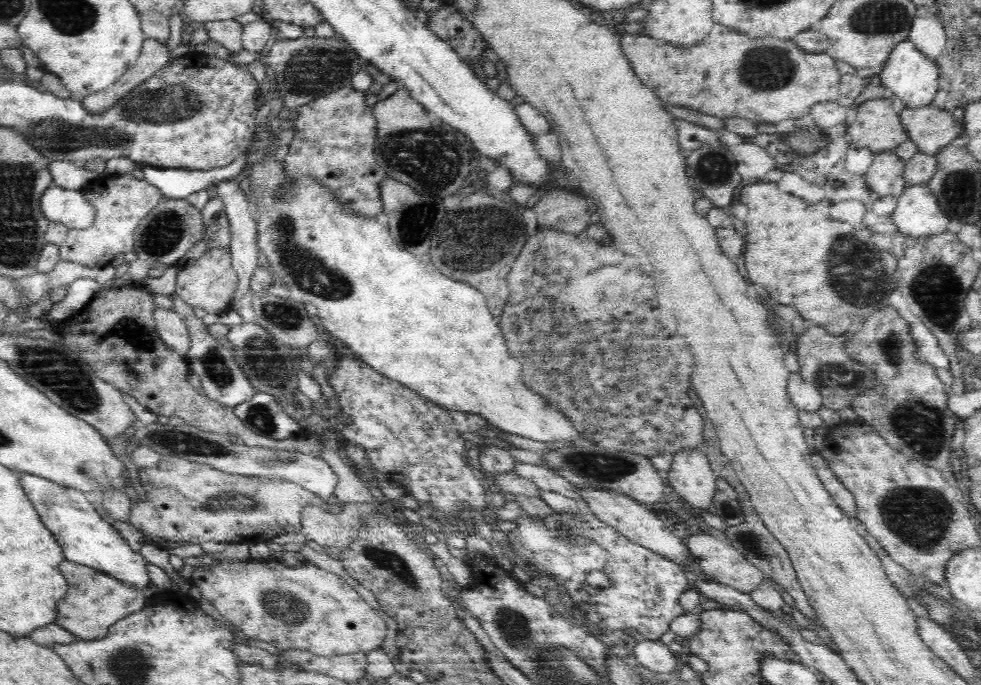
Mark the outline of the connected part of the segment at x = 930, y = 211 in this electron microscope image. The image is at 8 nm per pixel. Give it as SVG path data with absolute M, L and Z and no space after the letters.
M924 182L905 187L897 198L891 218L902 234L912 238L940 234L947 230L949 222L931 187Z

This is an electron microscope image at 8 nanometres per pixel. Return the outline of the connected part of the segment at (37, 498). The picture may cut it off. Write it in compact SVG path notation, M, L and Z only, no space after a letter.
M30 473L20 474L20 485L28 494L32 506L39 512L42 523L48 526L48 530L52 530L52 534L56 534L60 546L64 546L66 560L98 568L99 571L106 572L126 586L142 588L150 584L144 558L138 556L138 552L126 544L127 539L112 527L108 518L100 516L92 506L89 495Z

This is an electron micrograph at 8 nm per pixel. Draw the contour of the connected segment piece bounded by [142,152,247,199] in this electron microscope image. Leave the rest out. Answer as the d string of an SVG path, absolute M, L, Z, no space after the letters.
M246 153L234 162L212 170L162 168L142 165L144 179L152 183L165 198L185 199L189 194L234 179L246 166Z

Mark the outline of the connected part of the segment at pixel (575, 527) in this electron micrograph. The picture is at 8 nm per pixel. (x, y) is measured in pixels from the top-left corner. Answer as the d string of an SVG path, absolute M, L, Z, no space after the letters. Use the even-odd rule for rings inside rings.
M555 511L554 515L524 518L518 520L518 528L510 536L510 546L520 554L528 564L538 572L548 572L556 580L564 582L564 588L570 590L572 602L588 614L588 620L598 624L602 629L625 630L636 629L642 638L660 641L668 632L670 622L684 614L679 604L680 595L690 590L693 578L685 575L686 569L650 549L630 542L620 532L600 521L592 511L582 514L580 511ZM592 570L602 570L608 576L610 586L606 589L594 589L586 583L586 576Z

